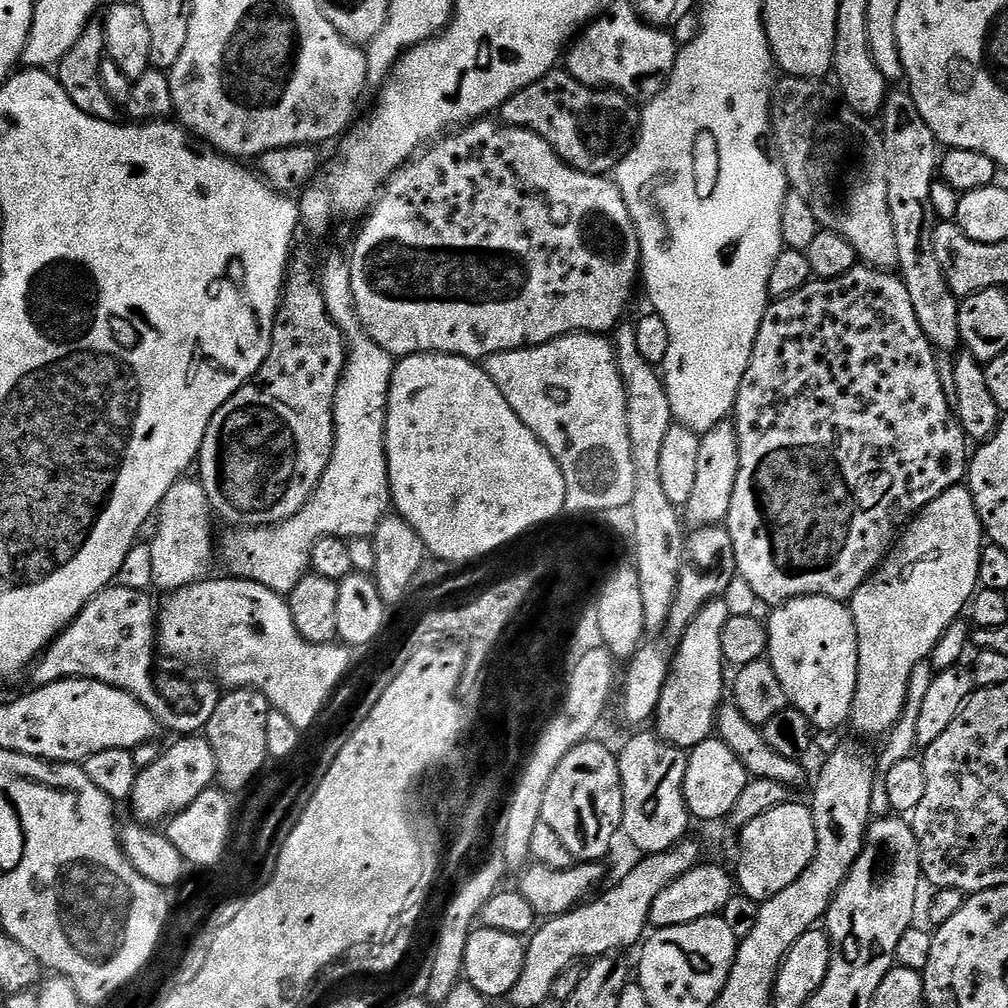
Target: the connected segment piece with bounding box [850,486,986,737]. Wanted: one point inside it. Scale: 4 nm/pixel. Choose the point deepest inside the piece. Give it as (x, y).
(931, 574)

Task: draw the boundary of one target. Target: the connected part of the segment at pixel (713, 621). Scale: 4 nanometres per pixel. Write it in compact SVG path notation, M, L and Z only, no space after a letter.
M719 598L702 605L674 648L671 671L655 712L654 731L661 740L673 744L675 748L690 750L713 735L716 714L722 707L723 696L726 696L722 626L734 614L733 609L728 609L726 601Z

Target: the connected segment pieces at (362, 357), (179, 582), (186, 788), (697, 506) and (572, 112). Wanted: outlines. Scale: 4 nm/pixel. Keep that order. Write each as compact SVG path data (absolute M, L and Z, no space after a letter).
M332 252L324 260L324 268L319 271L318 279L320 282L320 289L324 295L326 302L326 310L330 314L330 318L337 324L344 332L344 339L348 345L348 360L344 364L344 373L340 379L340 385L336 391L334 398L334 450L330 458L330 466L326 466L326 474L322 474L322 478L318 482L318 486L314 490L314 494L306 502L306 506L302 506L302 510L298 510L298 514L294 514L288 520L283 520L281 524L274 524L265 526L263 528L245 528L243 530L232 530L228 537L224 540L224 545L219 545L218 552L224 555L224 560L228 563L228 568L233 577L242 580L253 580L262 586L266 586L270 590L287 594L294 590L294 586L298 586L298 582L302 582L304 576L309 575L312 567L312 548L319 540L324 540L327 536L336 536L339 540L363 540L371 537L372 533L376 531L378 522L383 516L389 515L390 505L392 504L392 487L388 481L388 455L386 454L386 442L384 435L386 434L386 414L388 413L388 395L390 394L390 382L392 381L392 369L394 367L394 358L386 350L382 350L382 346L378 346L378 342L374 342L364 332L363 326L360 324L360 319L356 313L356 303L354 302L354 290L352 289L352 265L349 257L344 256L340 252Z
M182 478L167 491L166 498L160 503L157 509L156 523L158 528L152 540L150 548L150 576L153 584L161 592L176 592L178 589L195 584L207 575L207 568L214 556L214 544L212 548L212 520L214 514L211 510L208 495L195 479Z
M188 734L173 740L176 741L168 749L164 748L156 761L137 771L130 807L137 816L133 817L141 825L163 825L169 818L186 810L186 806L190 806L190 802L194 802L198 794L213 787L216 780L214 750L203 735Z
M726 419L700 436L698 446L698 471L694 481L694 490L686 505L686 520L693 529L723 525L728 518L730 498L734 498L734 482L738 482L740 469L740 443L735 423Z
M553 70L541 80L526 86L518 94L511 96L498 110L503 123L511 128L529 128L538 134L572 168L591 176L608 176L626 158L626 154L636 143L638 125L642 119L637 105L620 92L591 88L575 80L567 70Z

